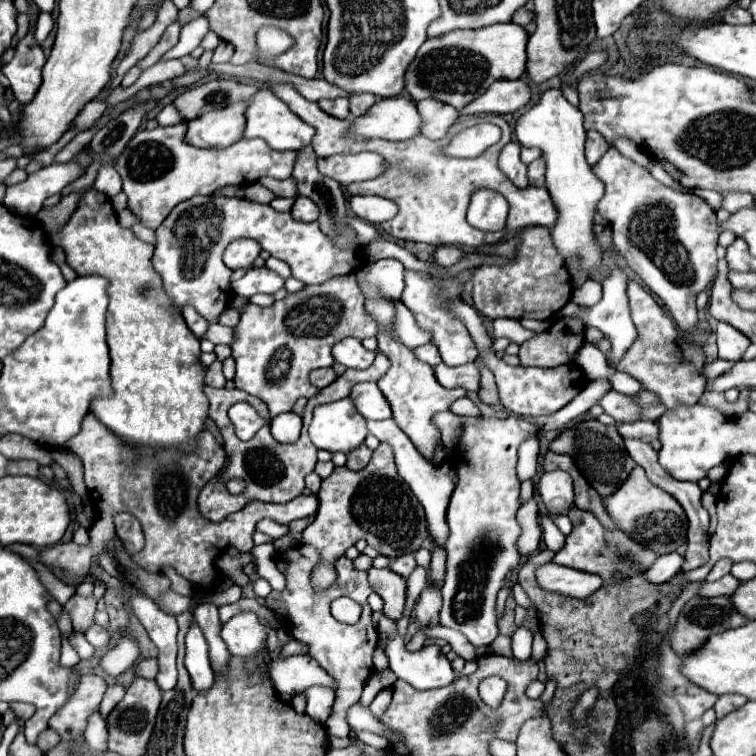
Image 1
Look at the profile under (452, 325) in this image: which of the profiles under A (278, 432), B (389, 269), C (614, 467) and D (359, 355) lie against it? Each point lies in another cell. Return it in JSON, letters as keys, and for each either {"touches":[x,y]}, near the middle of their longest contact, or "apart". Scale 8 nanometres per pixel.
{"A":"apart","B":{"touches":[404,284]},"C":"apart","D":"apart"}

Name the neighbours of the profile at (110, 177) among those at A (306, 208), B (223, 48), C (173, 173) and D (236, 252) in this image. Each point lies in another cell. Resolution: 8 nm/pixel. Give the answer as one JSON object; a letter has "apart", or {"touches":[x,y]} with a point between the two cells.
{"A":"apart","B":"apart","C":{"touches":[118,175]},"D":"apart"}

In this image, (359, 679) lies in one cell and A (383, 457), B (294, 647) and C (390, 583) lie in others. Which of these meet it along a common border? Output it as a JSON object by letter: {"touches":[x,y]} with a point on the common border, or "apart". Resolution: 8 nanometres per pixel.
{"A":{"touches":[319,563]},"B":{"touches":[303,642]},"C":{"touches":[369,581]}}

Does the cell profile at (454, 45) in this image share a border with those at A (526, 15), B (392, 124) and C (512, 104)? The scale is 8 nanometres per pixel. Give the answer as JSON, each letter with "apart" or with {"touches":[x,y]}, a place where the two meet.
{"A":{"touches":[517,24]},"B":{"touches":[411,97]},"C":{"touches":[486,91]}}

